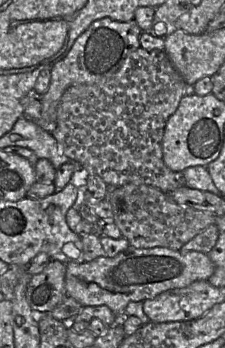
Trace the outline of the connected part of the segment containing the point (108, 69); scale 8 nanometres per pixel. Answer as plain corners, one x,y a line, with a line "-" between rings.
105,17
94,21
75,40
67,55
52,66
49,88
40,96
41,116
36,124
52,134
57,127
57,109
64,92
73,85
94,84
108,78
121,66
130,52
140,47
141,32
134,19
119,22

